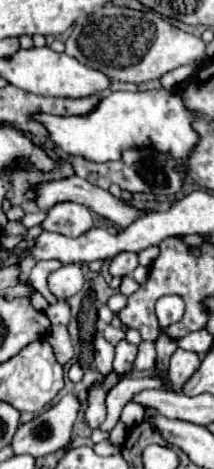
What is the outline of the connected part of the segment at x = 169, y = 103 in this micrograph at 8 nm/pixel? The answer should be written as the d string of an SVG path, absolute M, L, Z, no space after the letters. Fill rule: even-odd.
M152 90L152 92L110 92L102 96L98 108L90 116L36 116L46 124L50 140L56 150L72 156L86 156L94 162L120 160L126 148L146 148L152 146L158 152L172 152L182 170L188 174L186 156L190 148L198 142L198 134L192 130L194 114L188 112L182 104L182 98L170 90Z

